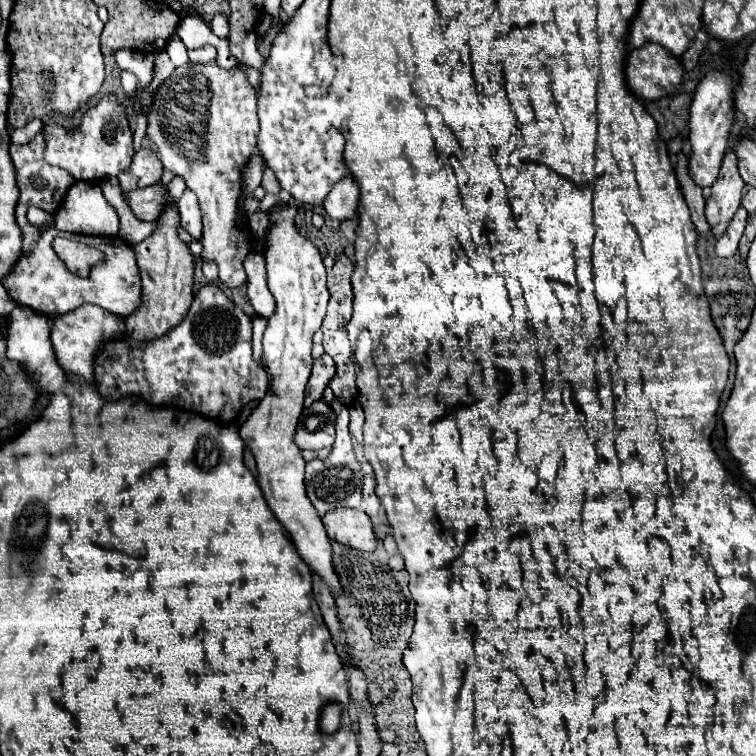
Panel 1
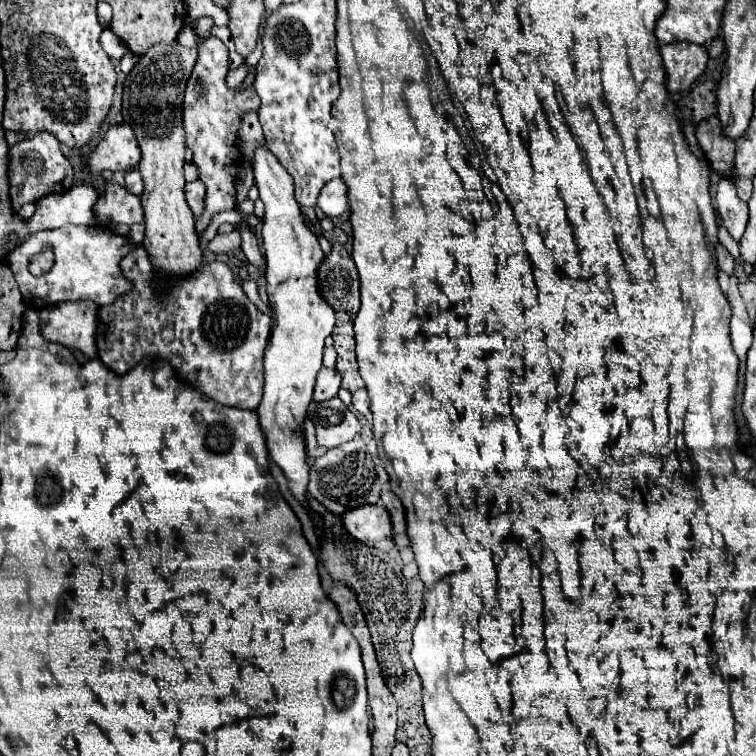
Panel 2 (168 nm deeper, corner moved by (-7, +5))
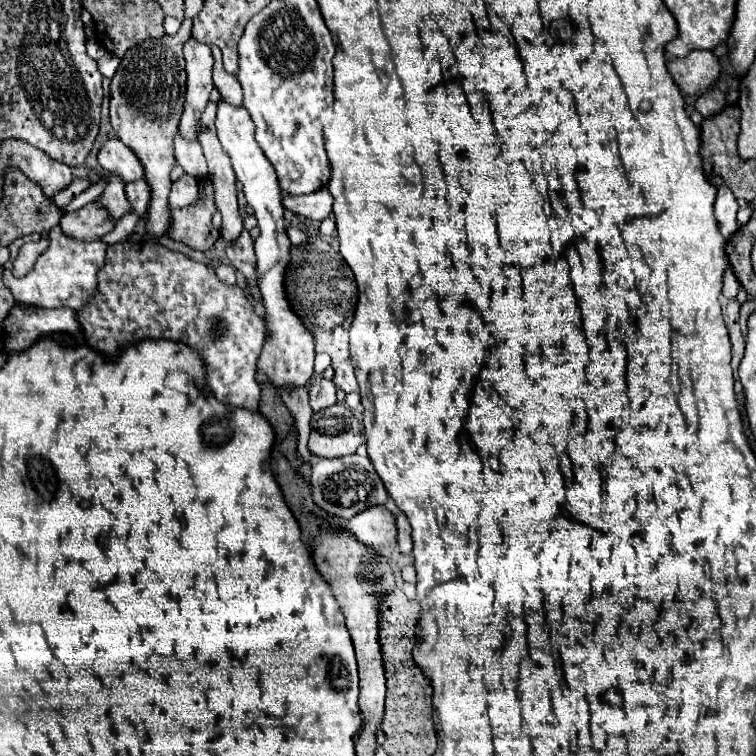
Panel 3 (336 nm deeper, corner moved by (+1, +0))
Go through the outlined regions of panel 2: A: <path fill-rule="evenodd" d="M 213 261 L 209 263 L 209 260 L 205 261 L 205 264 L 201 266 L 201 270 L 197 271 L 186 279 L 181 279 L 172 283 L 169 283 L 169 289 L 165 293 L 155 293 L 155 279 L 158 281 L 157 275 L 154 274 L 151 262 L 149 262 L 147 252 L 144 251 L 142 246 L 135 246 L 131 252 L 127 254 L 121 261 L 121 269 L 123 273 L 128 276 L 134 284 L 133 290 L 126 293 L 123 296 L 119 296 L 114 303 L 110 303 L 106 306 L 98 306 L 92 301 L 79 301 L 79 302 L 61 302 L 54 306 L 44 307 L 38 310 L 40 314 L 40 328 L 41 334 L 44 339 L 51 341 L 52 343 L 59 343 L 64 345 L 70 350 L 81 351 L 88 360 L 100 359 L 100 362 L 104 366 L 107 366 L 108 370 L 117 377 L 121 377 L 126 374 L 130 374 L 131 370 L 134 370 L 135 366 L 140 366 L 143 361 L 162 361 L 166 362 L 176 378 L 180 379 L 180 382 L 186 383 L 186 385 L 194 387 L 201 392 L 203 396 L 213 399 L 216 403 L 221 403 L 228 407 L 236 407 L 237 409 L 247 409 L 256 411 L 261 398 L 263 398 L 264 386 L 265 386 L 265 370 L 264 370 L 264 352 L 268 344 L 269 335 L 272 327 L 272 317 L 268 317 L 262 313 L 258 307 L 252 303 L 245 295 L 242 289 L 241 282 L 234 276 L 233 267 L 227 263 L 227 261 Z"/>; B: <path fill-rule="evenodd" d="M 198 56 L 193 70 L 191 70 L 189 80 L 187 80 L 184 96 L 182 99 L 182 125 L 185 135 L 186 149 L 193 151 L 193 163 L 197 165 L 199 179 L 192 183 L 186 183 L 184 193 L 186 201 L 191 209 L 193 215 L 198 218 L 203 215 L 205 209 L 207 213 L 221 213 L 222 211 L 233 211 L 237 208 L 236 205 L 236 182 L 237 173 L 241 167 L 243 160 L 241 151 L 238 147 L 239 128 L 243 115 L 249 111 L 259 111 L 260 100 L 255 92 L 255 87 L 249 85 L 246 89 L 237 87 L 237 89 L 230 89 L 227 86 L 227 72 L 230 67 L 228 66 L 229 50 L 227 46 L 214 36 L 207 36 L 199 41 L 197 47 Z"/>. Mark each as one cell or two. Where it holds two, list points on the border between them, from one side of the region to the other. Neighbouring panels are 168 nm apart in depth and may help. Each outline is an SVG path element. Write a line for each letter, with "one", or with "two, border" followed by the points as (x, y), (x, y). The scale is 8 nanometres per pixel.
A: two, border (100, 306), (97, 311), (97, 324), (95, 326), (95, 349), (98, 357)
B: two, border (198, 180), (202, 182), (205, 188), (205, 208)

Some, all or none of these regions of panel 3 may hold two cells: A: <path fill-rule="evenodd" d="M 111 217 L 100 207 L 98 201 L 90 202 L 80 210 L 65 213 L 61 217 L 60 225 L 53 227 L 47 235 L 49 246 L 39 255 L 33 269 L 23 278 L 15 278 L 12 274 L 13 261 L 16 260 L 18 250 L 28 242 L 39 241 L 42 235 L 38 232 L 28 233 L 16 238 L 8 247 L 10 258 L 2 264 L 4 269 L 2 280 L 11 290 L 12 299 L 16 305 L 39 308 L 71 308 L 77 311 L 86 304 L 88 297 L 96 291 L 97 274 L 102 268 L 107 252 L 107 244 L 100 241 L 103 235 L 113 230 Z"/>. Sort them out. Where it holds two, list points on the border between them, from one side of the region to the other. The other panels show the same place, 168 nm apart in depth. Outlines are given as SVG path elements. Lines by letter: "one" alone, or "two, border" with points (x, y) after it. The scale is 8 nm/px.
A: two, border (59, 225), (62, 233), (69, 238), (81, 241), (99, 240)

